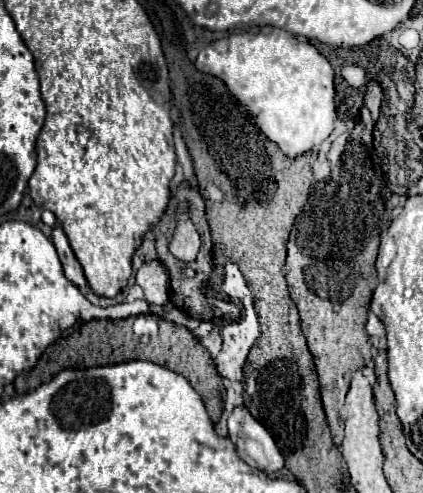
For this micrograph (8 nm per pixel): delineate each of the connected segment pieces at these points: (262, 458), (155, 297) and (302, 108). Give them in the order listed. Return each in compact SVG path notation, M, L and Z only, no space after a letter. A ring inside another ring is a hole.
M236 406L228 416L228 438L236 440L236 452L246 464L268 474L284 468L284 458L272 434L246 406Z
M154 260L154 262L144 262L142 268L136 272L136 282L142 286L146 302L154 306L164 306L168 302L168 272L166 268Z
M264 26L256 34L244 32L244 34L232 34L222 40L216 40L198 54L196 68L206 70L206 74L214 74L222 78L226 86L230 86L230 92L238 98L238 102L254 116L256 126L272 142L276 142L280 150L290 158L314 150L334 130L336 102L334 102L334 70L330 62L320 54L316 46L298 40L294 34L282 28Z

